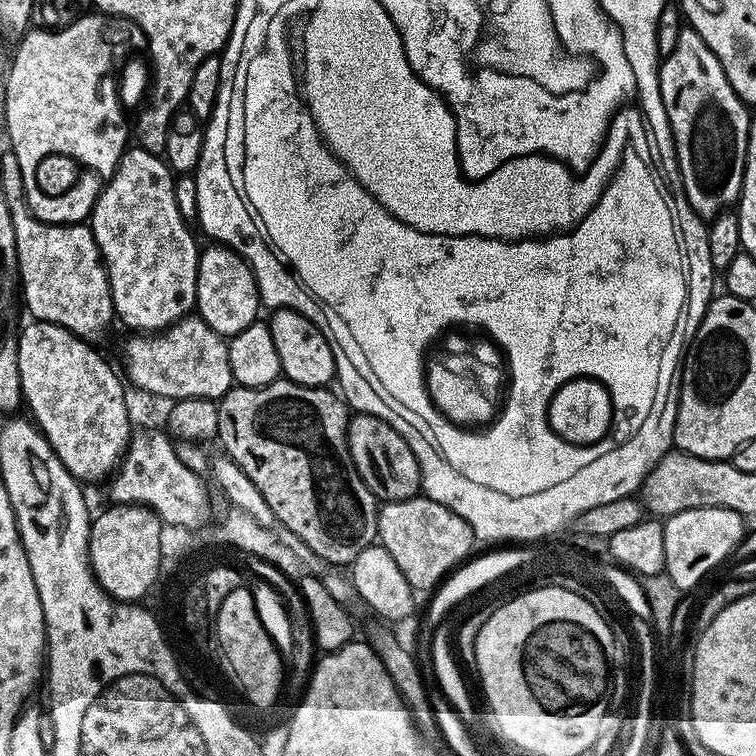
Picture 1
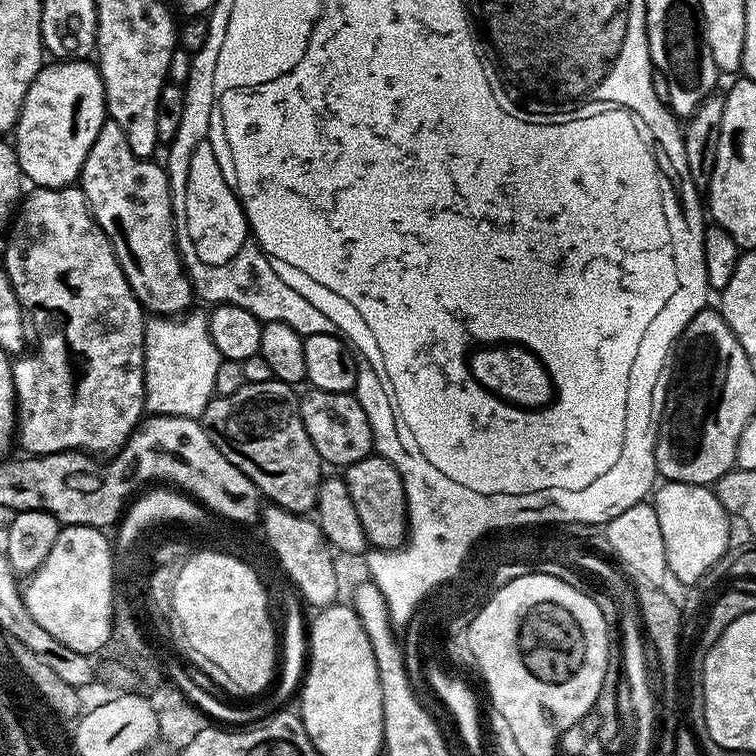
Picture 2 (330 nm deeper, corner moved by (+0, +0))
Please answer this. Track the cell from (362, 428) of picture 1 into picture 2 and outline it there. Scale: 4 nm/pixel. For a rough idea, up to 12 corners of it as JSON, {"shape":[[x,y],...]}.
{"shape":[[312,388],[302,426],[325,465],[373,455],[370,418],[352,392]]}

